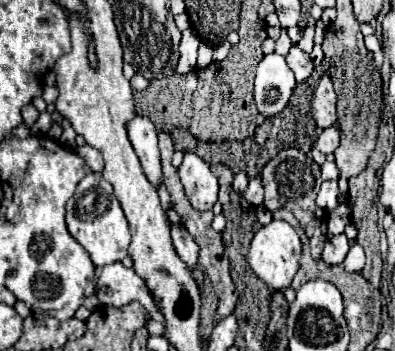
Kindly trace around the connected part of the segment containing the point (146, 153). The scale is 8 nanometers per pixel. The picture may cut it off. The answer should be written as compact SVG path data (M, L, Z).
M136 116L128 124L128 136L130 142L142 162L144 174L148 182L158 190L162 184L162 170L160 170L160 150L158 150L158 138L156 128L146 116Z

